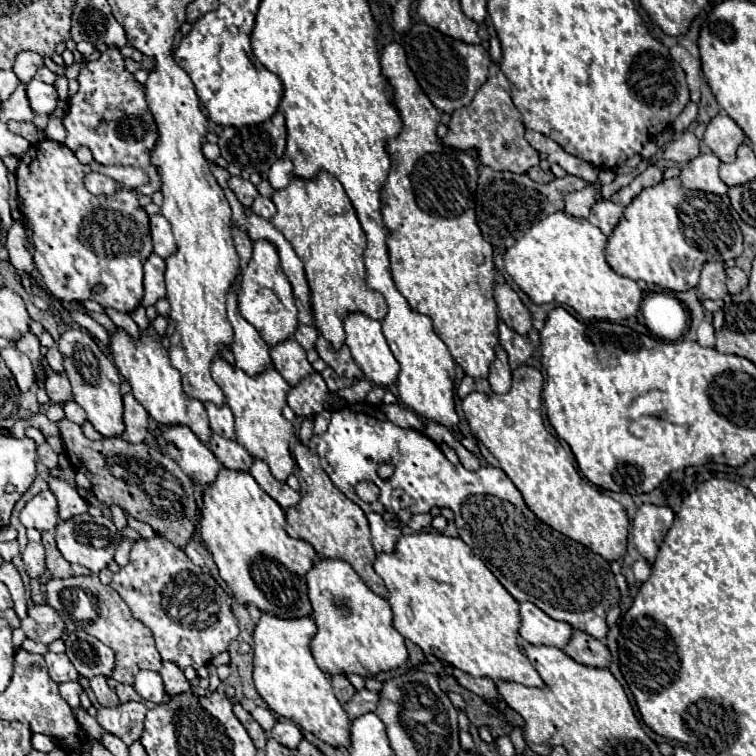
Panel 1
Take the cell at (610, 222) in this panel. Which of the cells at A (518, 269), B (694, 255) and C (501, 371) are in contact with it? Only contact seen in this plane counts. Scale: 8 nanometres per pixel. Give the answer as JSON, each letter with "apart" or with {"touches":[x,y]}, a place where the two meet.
{"A":{"touches":[597,226]},"B":{"touches":[618,222]},"C":"apart"}

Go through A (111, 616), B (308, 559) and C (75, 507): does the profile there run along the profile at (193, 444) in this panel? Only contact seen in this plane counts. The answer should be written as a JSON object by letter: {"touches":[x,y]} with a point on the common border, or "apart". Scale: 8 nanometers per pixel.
{"A":"apart","B":{"touches":[214,480]},"C":"apart"}

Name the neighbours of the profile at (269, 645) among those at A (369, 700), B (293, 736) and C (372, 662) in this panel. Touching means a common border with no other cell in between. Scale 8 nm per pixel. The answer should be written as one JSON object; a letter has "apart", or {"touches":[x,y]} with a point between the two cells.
{"A":{"touches":[346,712]},"B":{"touches":[294,722]},"C":{"touches":[311,649]}}

